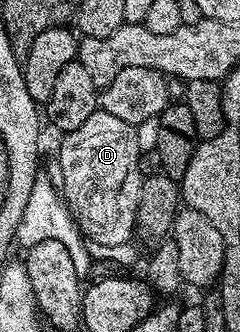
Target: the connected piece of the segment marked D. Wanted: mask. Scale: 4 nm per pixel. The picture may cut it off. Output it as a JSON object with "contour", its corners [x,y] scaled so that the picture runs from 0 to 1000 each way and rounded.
{"contour":[[[413,325],[392,343],[363,349],[363,364],[333,386],[283,395],[258,416],[271,419],[258,422],[254,443],[229,455],[250,515],[263,518],[246,584],[279,611],[325,690],[367,726],[396,735],[492,741],[542,726],[571,681],[579,578],[596,533],[596,509],[583,500],[596,455],[571,419],[567,389],[546,373],[463,349],[463,337]]]}

